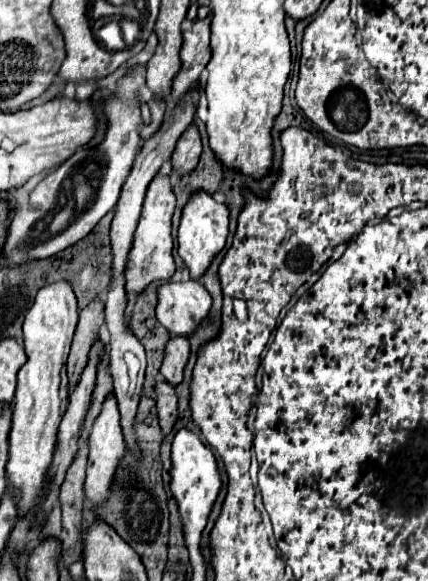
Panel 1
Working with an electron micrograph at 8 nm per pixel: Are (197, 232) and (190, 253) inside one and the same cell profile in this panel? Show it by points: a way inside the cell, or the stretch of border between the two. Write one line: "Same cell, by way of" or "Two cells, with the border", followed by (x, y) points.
Same cell, by way of (194, 250)

